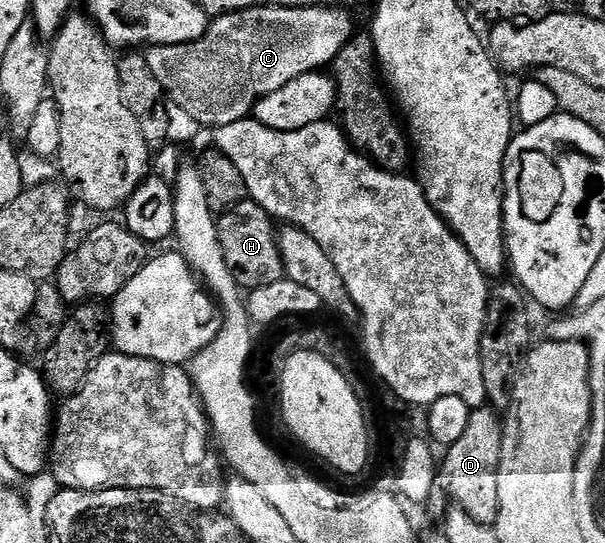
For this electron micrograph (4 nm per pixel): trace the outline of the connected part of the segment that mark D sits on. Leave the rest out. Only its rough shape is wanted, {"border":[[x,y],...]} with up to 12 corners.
{"border":[[472,410],[444,450],[437,489],[481,525],[499,512],[505,426]]}

